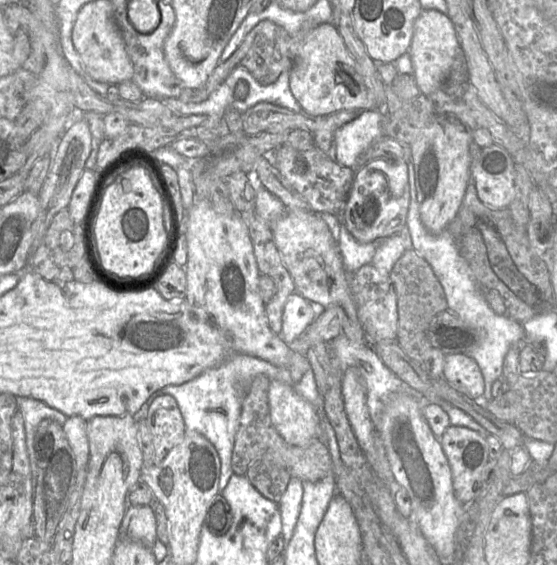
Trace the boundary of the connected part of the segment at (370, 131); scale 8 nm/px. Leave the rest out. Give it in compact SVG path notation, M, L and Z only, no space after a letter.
M383 109L362 110L353 120L343 124L338 128L333 136L336 145L336 161L338 164L358 169L359 160L364 152L380 137L386 136L383 133Z

